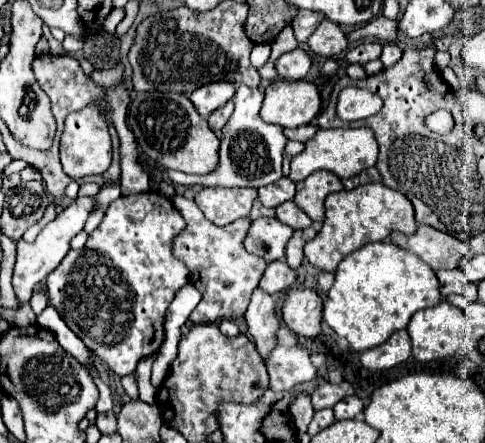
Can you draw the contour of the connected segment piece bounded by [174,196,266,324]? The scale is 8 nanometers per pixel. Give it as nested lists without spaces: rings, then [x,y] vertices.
[[[176,196],[174,206],[186,220],[186,230],[180,234],[180,238],[176,238],[174,250],[176,256],[184,260],[184,264],[190,268],[192,286],[202,294],[200,304],[190,314],[190,322],[206,324],[206,322],[216,322],[220,318],[230,318],[230,320],[242,318],[248,308],[253,290],[258,286],[266,270],[266,262],[262,258],[248,254],[242,244],[250,220],[240,218],[234,220],[232,224],[216,226],[204,218],[202,210],[196,206],[194,200]]]

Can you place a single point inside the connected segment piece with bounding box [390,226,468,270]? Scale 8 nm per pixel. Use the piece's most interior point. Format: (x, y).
(440, 251)

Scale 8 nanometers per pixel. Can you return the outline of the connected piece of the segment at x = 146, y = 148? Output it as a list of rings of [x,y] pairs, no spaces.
[[[140,92],[140,94],[136,94],[128,108],[126,124],[134,132],[136,142],[140,146],[140,150],[144,152],[144,156],[148,160],[156,162],[156,166],[162,166],[166,170],[180,170],[186,174],[210,174],[218,168],[220,140],[208,128],[208,122],[204,118],[200,118],[200,114],[196,114],[196,108],[192,106],[192,102],[188,102],[188,98],[184,94],[172,94],[172,92]]]

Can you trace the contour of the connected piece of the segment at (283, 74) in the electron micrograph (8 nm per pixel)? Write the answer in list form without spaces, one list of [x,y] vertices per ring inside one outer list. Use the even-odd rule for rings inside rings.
[[[294,48],[286,54],[282,54],[276,62],[276,70],[280,74],[280,78],[286,78],[286,80],[302,80],[308,70],[310,70],[310,56],[306,50],[302,48]]]

